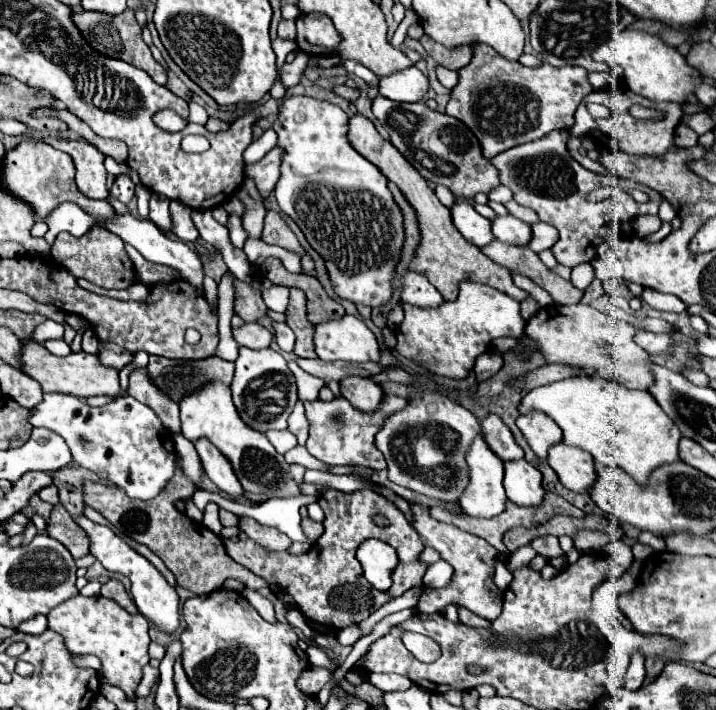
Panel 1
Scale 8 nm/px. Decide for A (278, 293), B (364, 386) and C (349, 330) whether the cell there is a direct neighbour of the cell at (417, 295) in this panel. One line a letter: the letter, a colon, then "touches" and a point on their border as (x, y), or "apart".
A: apart
B: apart
C: apart

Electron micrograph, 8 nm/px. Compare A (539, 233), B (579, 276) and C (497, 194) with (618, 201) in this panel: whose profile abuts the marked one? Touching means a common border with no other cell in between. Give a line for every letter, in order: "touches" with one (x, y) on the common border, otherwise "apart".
A: touches (555, 227)
B: touches (581, 264)
C: touches (508, 188)

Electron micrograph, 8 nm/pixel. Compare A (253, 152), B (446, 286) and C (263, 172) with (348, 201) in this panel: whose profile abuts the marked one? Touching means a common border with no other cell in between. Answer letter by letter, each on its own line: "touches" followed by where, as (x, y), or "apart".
A: touches (276, 135)
B: touches (362, 154)
C: touches (279, 166)

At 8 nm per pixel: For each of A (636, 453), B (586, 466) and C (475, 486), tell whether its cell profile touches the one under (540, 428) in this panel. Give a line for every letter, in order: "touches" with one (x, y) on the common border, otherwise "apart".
A: touches (549, 417)
B: touches (551, 446)
C: apart

